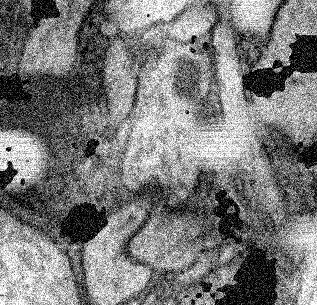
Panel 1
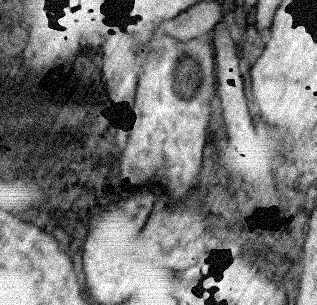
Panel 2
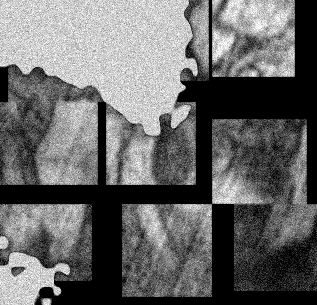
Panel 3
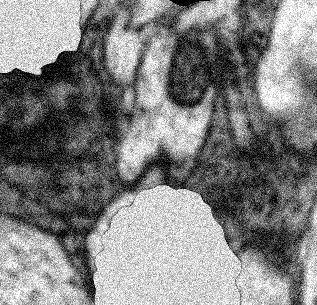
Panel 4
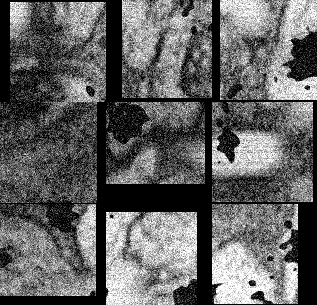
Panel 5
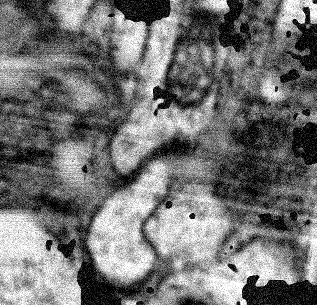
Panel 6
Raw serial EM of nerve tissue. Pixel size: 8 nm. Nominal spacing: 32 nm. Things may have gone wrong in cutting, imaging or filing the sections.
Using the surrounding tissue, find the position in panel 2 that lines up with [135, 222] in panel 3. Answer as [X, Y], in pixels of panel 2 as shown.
[225, 129]

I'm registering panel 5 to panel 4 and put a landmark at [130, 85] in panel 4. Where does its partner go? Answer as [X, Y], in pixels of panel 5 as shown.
[145, 80]

